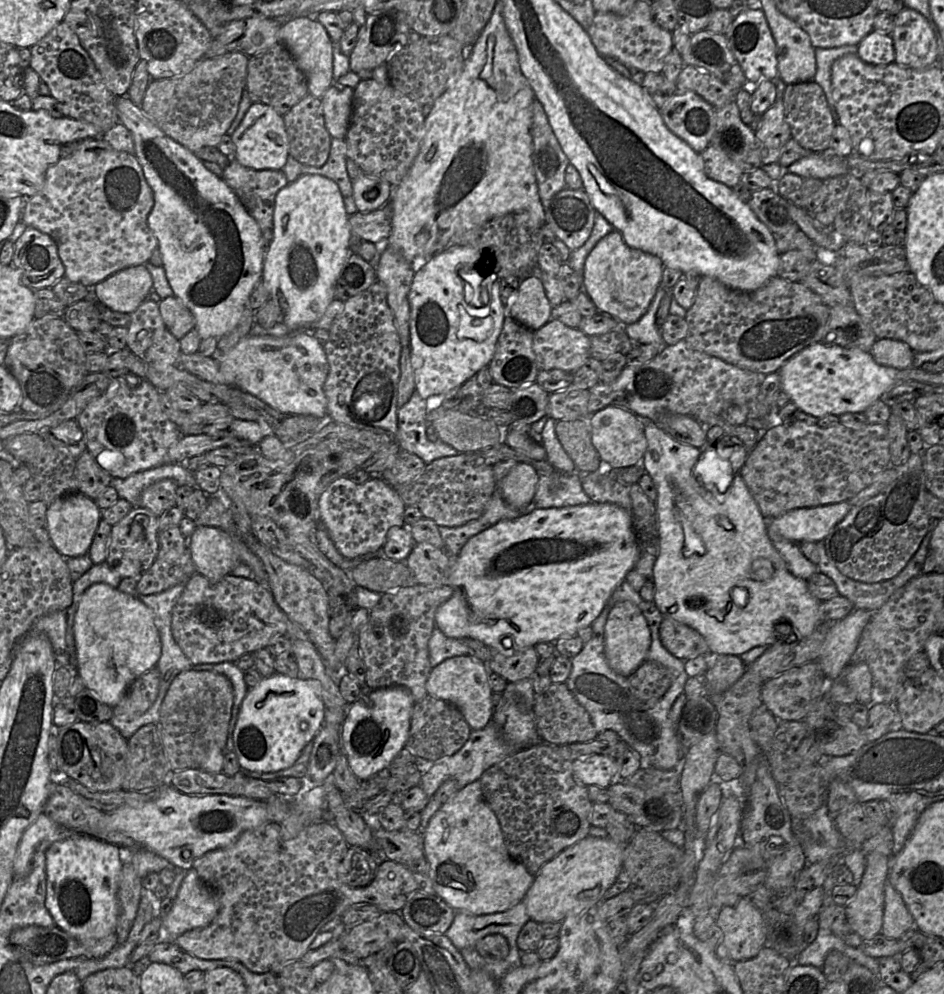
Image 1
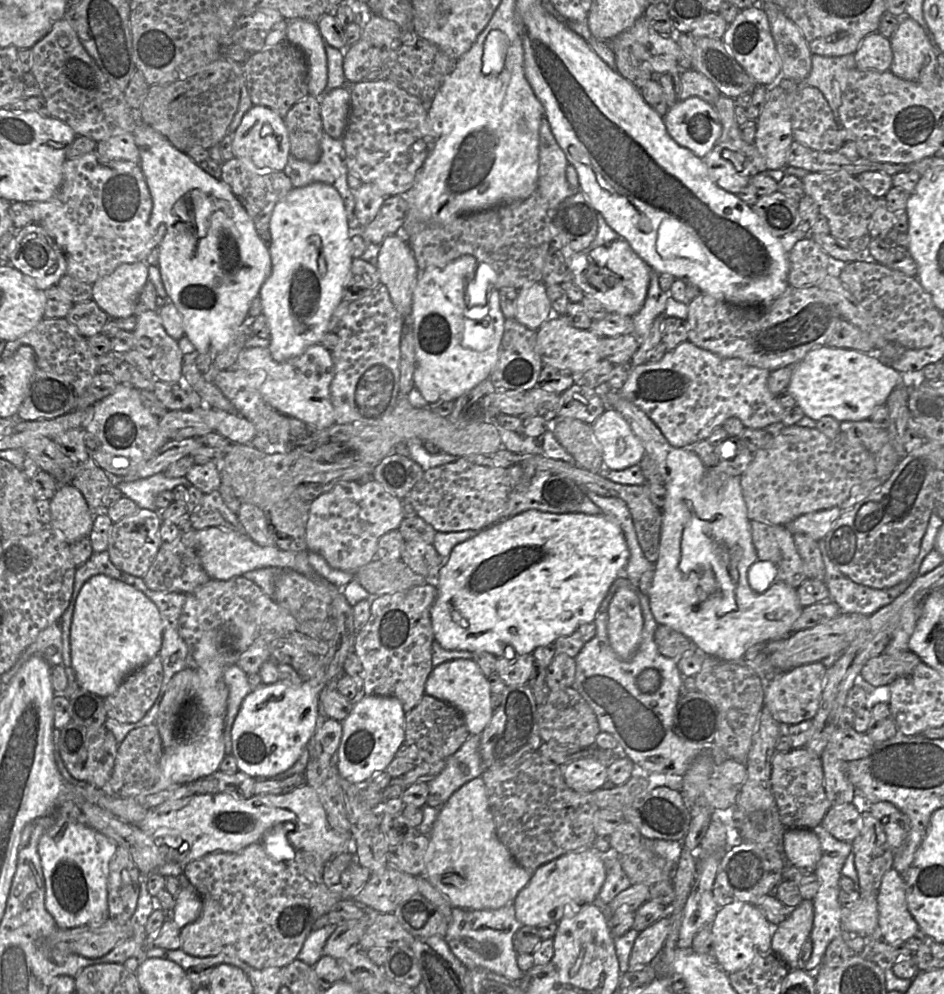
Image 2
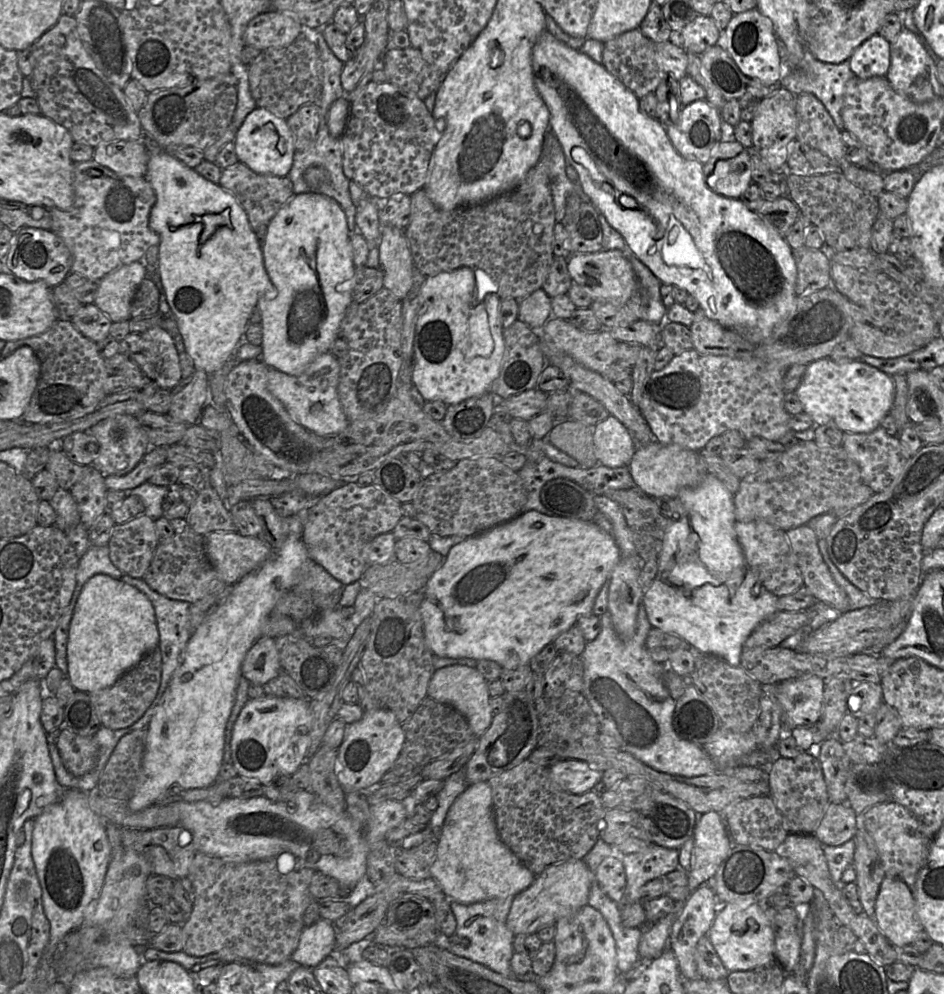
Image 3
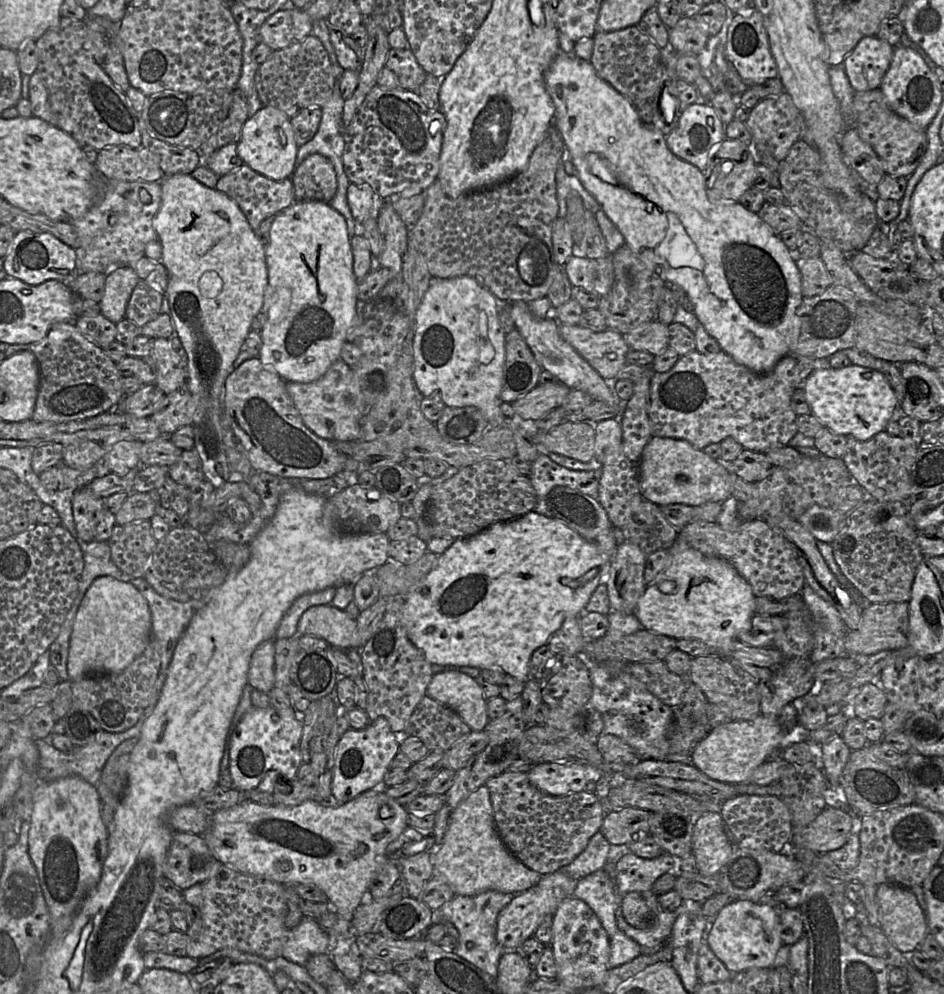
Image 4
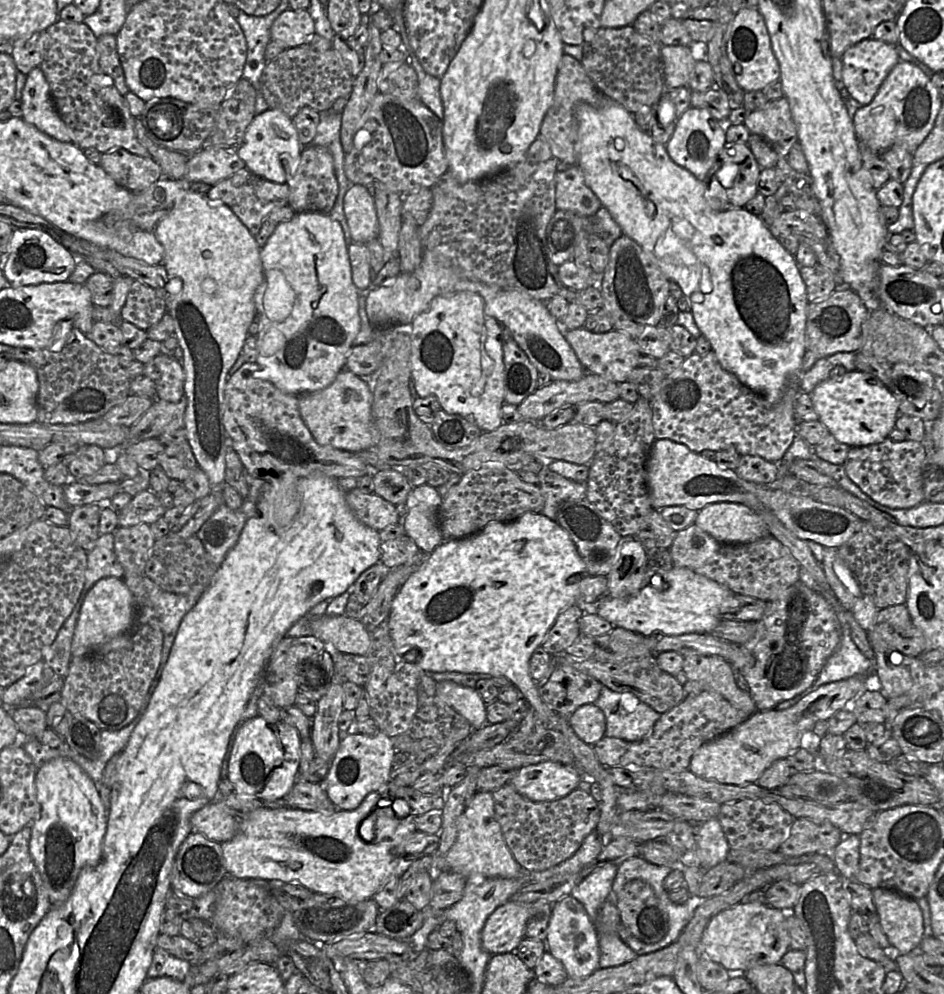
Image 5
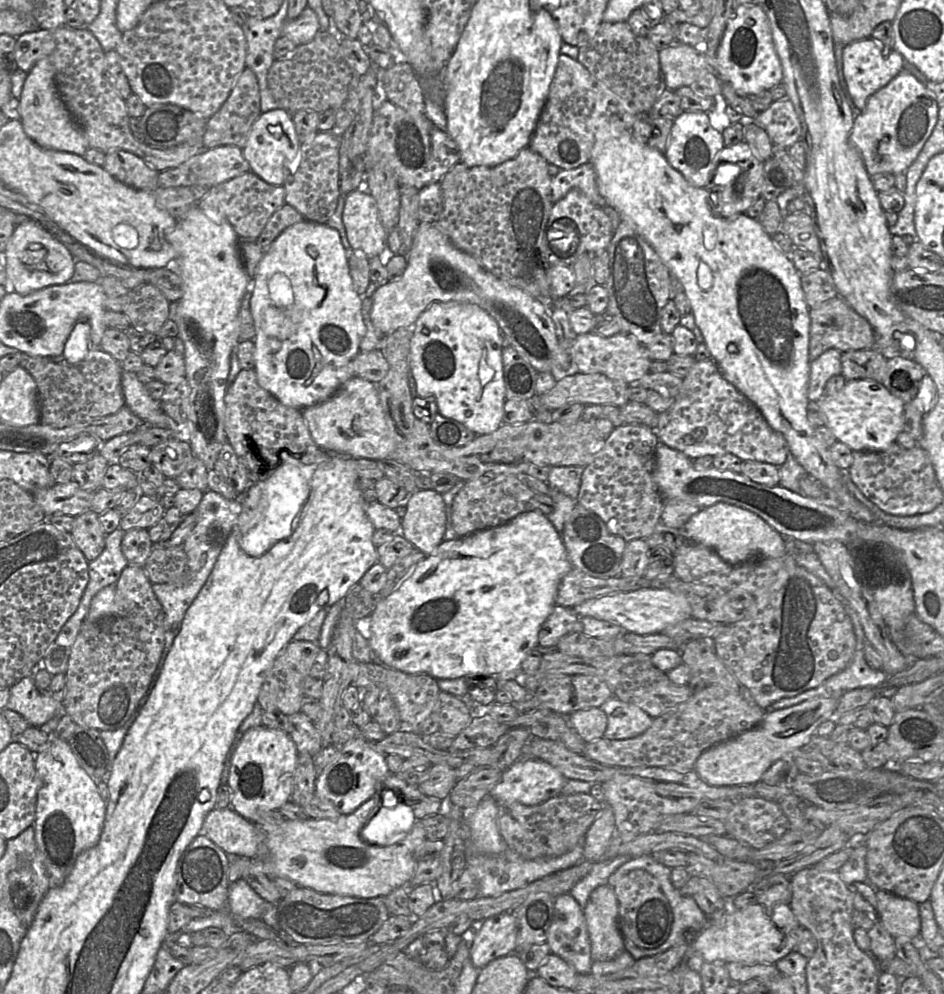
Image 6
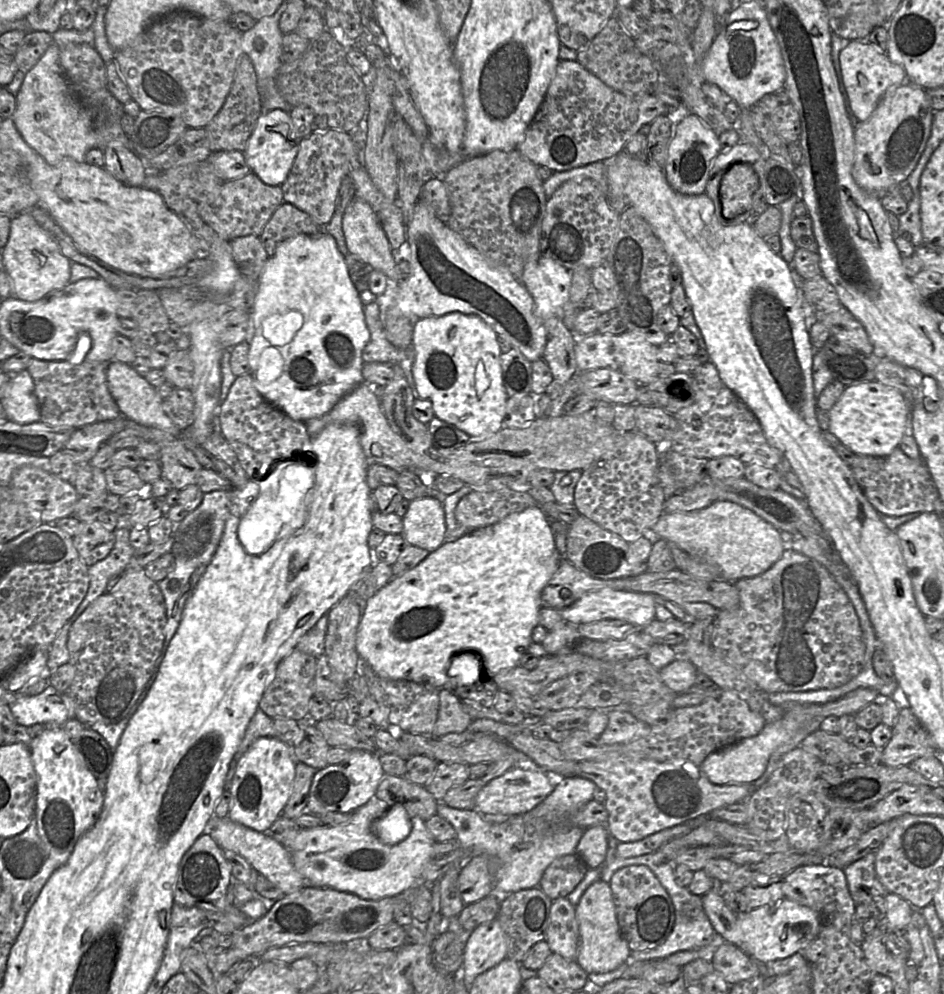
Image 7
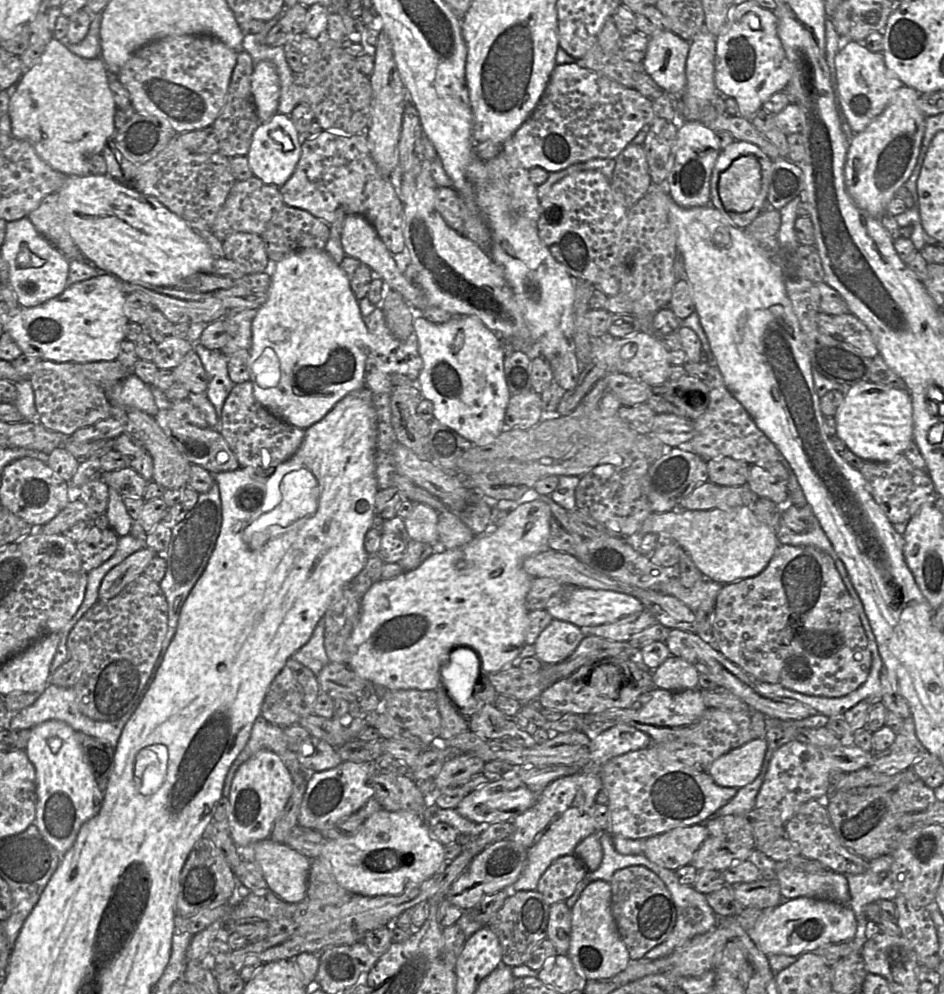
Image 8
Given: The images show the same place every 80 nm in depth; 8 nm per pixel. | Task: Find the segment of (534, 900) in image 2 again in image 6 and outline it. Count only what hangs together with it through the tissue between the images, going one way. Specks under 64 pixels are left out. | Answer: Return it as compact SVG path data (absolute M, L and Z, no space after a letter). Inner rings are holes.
M511 911L479 922L470 945L470 958L474 966L483 968L499 957L513 954L517 933L517 921Z

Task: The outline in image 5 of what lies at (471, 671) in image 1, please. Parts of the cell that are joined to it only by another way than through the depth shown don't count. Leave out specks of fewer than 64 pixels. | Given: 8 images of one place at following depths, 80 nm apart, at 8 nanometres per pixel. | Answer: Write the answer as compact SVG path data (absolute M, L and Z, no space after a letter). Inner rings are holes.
M442 681L436 684L436 696L465 717L474 730L487 723L487 704L474 688Z

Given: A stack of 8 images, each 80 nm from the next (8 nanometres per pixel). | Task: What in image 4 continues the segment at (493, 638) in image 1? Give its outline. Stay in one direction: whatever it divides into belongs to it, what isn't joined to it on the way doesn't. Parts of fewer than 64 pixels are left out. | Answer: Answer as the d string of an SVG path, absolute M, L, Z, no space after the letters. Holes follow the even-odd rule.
M531 511L508 522L496 523L467 538L455 539L453 544L439 556L436 566L424 579L404 597L402 605L402 624L409 640L422 651L432 665L471 666L479 669L499 668L506 674L526 684L530 679L529 662L535 650L546 645L567 616L582 615L584 606L596 587L608 576L610 559L594 544L583 539L564 522Z

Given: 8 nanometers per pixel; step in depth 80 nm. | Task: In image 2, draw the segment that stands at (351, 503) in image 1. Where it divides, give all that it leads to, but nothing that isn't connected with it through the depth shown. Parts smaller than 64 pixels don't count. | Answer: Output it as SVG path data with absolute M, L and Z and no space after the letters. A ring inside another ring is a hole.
M375 480L365 485L359 485L356 481L340 482L310 504L306 523L307 548L321 555L334 569L357 572L375 559L379 539L385 533L398 530L403 519L403 500L393 496Z

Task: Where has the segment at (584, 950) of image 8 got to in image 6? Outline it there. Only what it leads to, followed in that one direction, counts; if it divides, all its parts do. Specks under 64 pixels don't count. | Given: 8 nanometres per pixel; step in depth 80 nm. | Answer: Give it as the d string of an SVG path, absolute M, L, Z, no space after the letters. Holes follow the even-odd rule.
M608 884L592 891L583 914L593 961L609 961L625 951L624 937L619 929L617 899Z

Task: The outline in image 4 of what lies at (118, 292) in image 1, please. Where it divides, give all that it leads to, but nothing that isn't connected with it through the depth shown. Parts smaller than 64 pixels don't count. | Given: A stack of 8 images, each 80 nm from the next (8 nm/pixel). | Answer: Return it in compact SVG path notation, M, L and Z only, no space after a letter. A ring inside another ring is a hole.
M120 266L109 271L105 280L105 290L98 303L101 313L112 323L117 324L125 318L126 307L140 278L129 266Z

